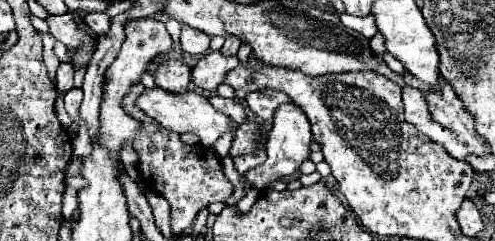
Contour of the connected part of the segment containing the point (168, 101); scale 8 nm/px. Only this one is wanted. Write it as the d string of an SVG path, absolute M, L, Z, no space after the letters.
M156 87L156 89L146 89L146 91L138 97L136 105L138 105L140 109L144 109L144 113L146 113L148 117L156 119L156 121L158 121L162 127L166 127L166 129L172 129L172 131L176 131L176 133L196 133L196 135L200 137L200 143L206 145L206 147L210 147L220 135L232 133L232 127L234 127L232 117L228 117L228 115L216 111L216 109L208 103L208 99L206 99L204 95L198 95L196 91L186 91L184 95L174 95L174 93L168 93L168 91L164 91L164 89L160 89L160 87Z

